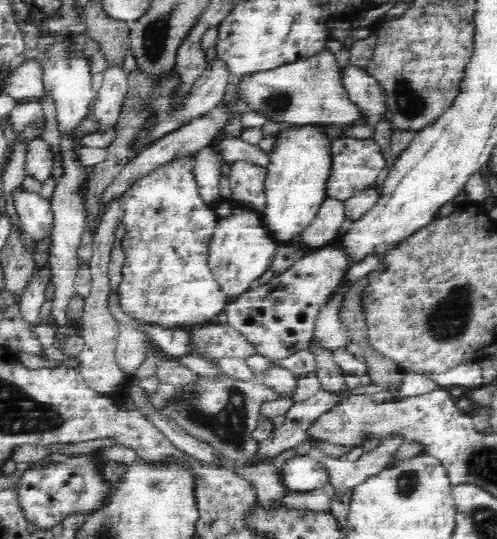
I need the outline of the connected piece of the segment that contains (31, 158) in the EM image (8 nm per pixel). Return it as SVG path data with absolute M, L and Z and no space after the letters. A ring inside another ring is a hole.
M41 137L33 140L27 148L25 160L26 176L32 176L33 180L37 180L43 185L52 176L54 158L51 146L47 142Z

